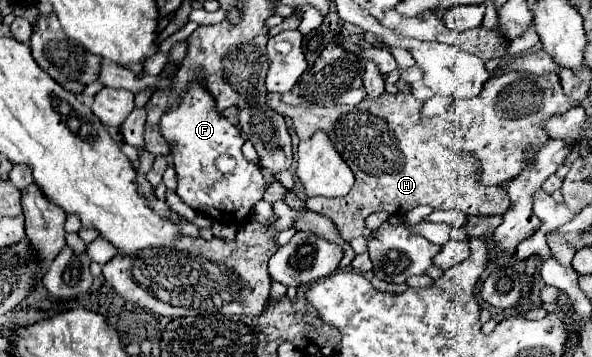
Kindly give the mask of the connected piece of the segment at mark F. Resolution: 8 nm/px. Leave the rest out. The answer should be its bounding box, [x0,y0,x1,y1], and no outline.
[160,80,266,222]

